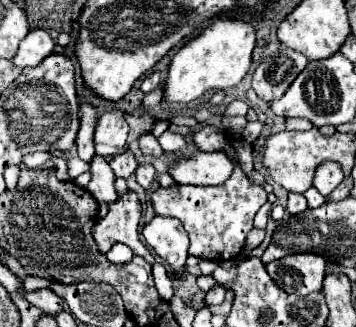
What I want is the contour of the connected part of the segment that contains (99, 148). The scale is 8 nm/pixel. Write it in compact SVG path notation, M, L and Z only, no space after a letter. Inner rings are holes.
M108 109L98 119L96 125L96 133L94 133L96 153L102 157L110 157L124 151L126 137L128 137L126 113L122 109Z

